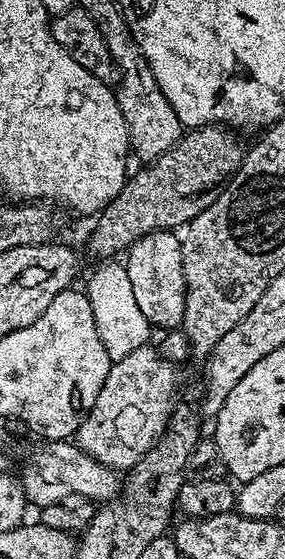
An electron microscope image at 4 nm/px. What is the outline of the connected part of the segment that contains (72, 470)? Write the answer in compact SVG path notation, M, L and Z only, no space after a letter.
M43 441L40 447L23 463L23 472L17 478L28 504L42 509L76 497L95 505L110 503L121 490L121 475L116 468L98 463L75 441Z

